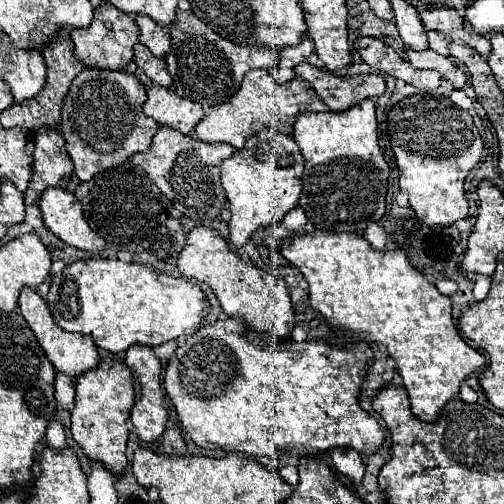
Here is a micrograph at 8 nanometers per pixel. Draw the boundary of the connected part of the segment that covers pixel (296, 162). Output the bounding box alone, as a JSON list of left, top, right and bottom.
[221,127,301,247]

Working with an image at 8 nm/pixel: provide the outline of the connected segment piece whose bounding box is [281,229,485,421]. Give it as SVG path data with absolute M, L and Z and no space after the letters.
M319 229L309 235L297 235L281 245L283 257L299 267L309 283L309 305L319 311L333 329L345 329L349 333L367 333L377 343L383 343L389 355L397 361L397 371L403 377L411 411L421 421L435 421L441 407L459 393L461 381L485 367L485 357L469 347L459 335L451 317L451 299L437 291L433 283L425 279L415 267L411 267L407 255L401 249L375 251L365 237L355 233L321 233Z

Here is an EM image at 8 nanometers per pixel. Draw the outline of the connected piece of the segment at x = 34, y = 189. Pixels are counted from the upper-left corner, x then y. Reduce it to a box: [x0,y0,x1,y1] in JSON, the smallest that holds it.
[25,127,73,205]

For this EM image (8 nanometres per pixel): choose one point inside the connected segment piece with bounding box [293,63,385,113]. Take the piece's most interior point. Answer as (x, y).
(338, 93)

